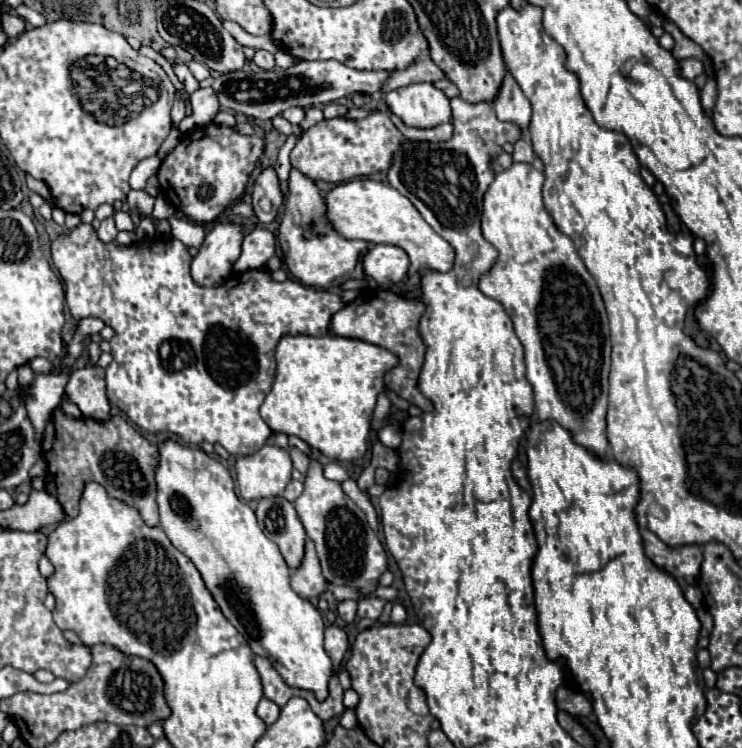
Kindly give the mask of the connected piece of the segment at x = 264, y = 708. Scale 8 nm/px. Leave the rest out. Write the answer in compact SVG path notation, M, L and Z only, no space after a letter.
M262 699L260 703L258 703L258 709L256 709L256 715L270 727L276 719L278 719L278 715L280 715L280 707L278 705L274 705L272 701L266 701L266 699Z

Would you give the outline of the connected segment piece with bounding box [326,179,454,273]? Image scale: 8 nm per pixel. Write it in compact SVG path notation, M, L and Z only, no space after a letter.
M354 179L340 183L326 195L330 223L346 239L362 239L376 245L396 245L404 249L410 257L414 271L438 271L448 273L454 265L454 249L442 239L418 213L408 197L400 195L394 187L372 181L372 179Z

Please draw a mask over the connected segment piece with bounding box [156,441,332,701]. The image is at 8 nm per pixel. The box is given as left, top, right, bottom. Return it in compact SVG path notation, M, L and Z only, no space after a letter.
M166 441L158 449L158 507L160 527L164 529L166 537L196 565L206 589L212 593L222 615L238 629L238 633L242 633L250 649L260 657L268 657L274 669L290 687L310 689L322 701L322 697L326 697L328 693L328 679L332 675L332 661L324 651L324 621L310 601L298 597L292 591L290 569L278 545L262 533L254 511L242 499L238 499L234 491L234 481L220 461L206 455L202 449L182 447L174 441Z

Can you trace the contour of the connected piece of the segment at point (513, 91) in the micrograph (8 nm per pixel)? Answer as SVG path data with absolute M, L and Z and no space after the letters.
M510 73L506 75L506 79L502 83L502 89L500 89L492 107L494 107L496 117L500 121L514 123L522 131L522 135L528 137L532 107L530 107L530 101L526 101L520 85L514 81L514 77Z

